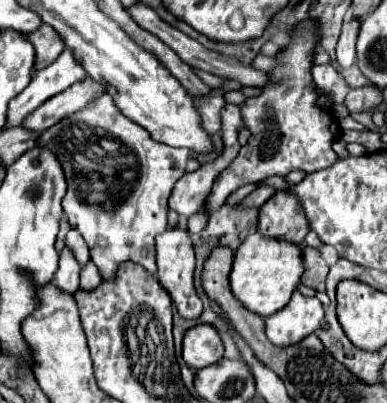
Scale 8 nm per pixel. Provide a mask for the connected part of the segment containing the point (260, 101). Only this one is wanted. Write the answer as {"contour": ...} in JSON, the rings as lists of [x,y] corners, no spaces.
{"contour":[[[301,23],[297,27],[291,45],[277,57],[279,65],[271,71],[275,81],[263,89],[259,97],[247,99],[241,107],[243,121],[251,131],[251,139],[245,147],[241,147],[239,155],[233,163],[217,175],[211,193],[205,199],[203,209],[207,213],[217,211],[227,197],[237,191],[241,185],[265,181],[271,175],[287,175],[293,169],[301,169],[305,173],[313,173],[325,169],[337,161],[331,143],[341,137],[341,127],[335,123],[331,111],[319,109],[315,105],[317,93],[313,87],[313,77],[309,73],[313,65],[313,51],[317,43],[315,23]]]}

